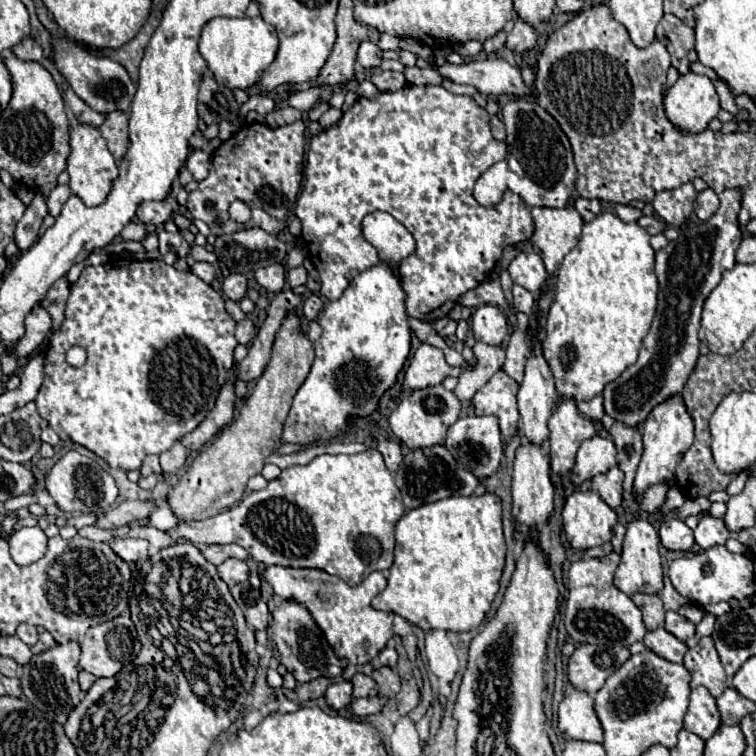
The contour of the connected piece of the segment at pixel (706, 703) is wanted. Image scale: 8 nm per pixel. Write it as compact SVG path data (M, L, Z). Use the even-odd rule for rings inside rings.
M706 687L692 689L690 705L684 717L684 729L696 733L702 739L710 739L720 727L720 711L716 707L716 699L710 695Z

